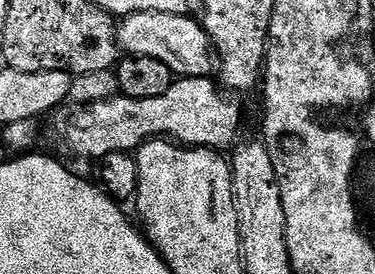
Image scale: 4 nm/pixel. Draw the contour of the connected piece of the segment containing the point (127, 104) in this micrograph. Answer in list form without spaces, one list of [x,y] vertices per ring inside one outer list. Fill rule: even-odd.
[[[183,77],[174,80],[167,95],[158,95],[156,99],[131,99],[114,95],[108,101],[78,104],[73,107],[77,109],[66,115],[65,121],[58,123],[57,129],[71,152],[94,159],[112,153],[136,151],[146,141],[154,139],[168,139],[186,147],[225,151],[225,148],[228,150],[238,144],[241,113],[224,95],[216,80],[209,77]]]

